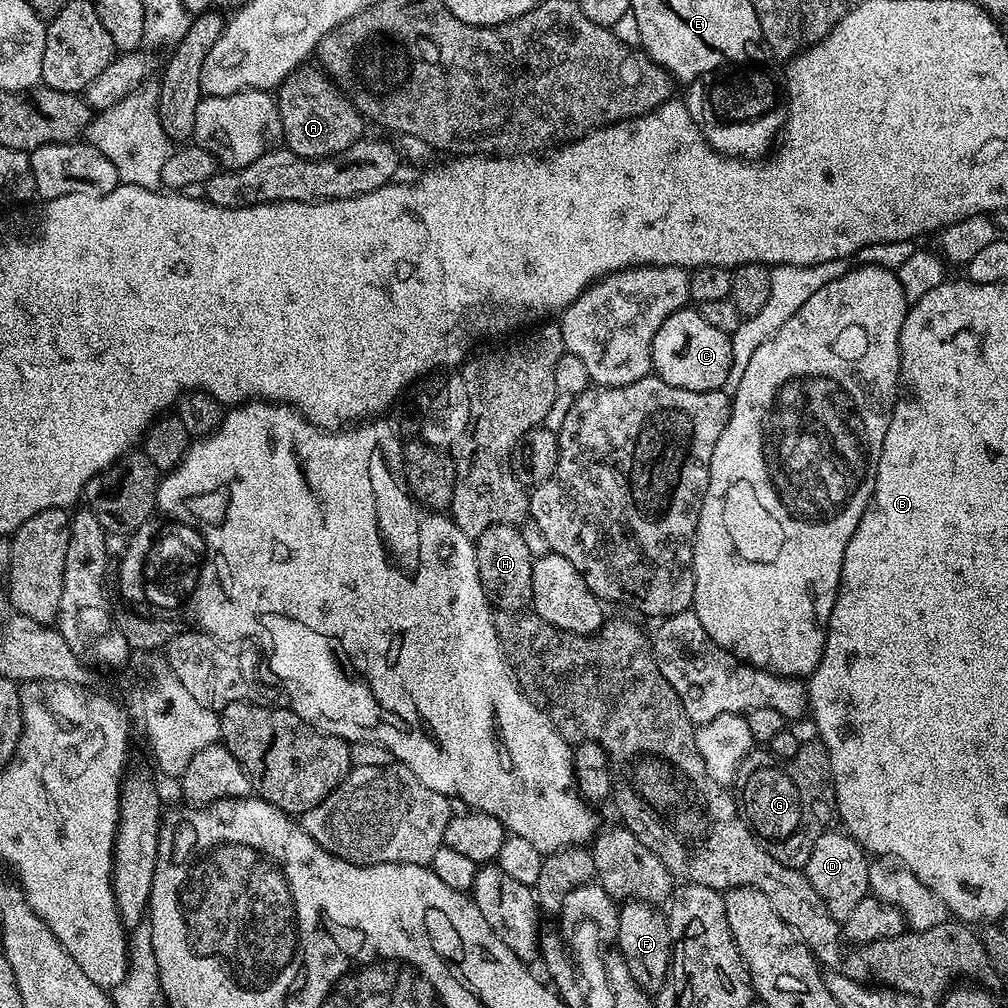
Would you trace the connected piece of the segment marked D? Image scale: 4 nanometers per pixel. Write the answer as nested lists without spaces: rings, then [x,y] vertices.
[[[829,830],[822,834],[822,838],[818,838],[818,842],[814,842],[814,850],[810,850],[810,858],[804,863],[802,871],[808,877],[810,886],[818,890],[818,898],[826,902],[826,910],[830,910],[835,920],[842,922],[850,910],[854,910],[854,906],[858,906],[858,902],[869,895],[869,863],[869,853],[864,851],[854,837],[843,830]]]

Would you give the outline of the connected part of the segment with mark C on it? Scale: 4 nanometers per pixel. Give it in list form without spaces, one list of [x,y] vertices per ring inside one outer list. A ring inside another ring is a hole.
[[[695,307],[679,308],[670,314],[670,318],[666,318],[666,322],[662,322],[658,334],[654,334],[652,366],[655,375],[662,377],[670,386],[695,392],[715,392],[723,389],[731,365],[731,335],[710,326],[710,322],[706,322]]]

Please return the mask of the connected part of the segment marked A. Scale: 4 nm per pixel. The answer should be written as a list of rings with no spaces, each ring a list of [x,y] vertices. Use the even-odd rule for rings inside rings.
[[[301,66],[295,72],[291,72],[280,83],[275,93],[284,131],[282,144],[307,160],[325,160],[328,156],[337,156],[365,139],[366,121],[351,99],[337,87],[331,76],[319,67],[308,67]]]

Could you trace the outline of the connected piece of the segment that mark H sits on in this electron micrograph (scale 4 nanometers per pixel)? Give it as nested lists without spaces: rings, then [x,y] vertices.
[[[495,524],[488,527],[475,539],[475,561],[478,562],[480,581],[485,591],[492,597],[493,603],[501,611],[517,612],[527,609],[533,596],[533,562],[535,557],[530,554],[530,548],[517,525]]]

